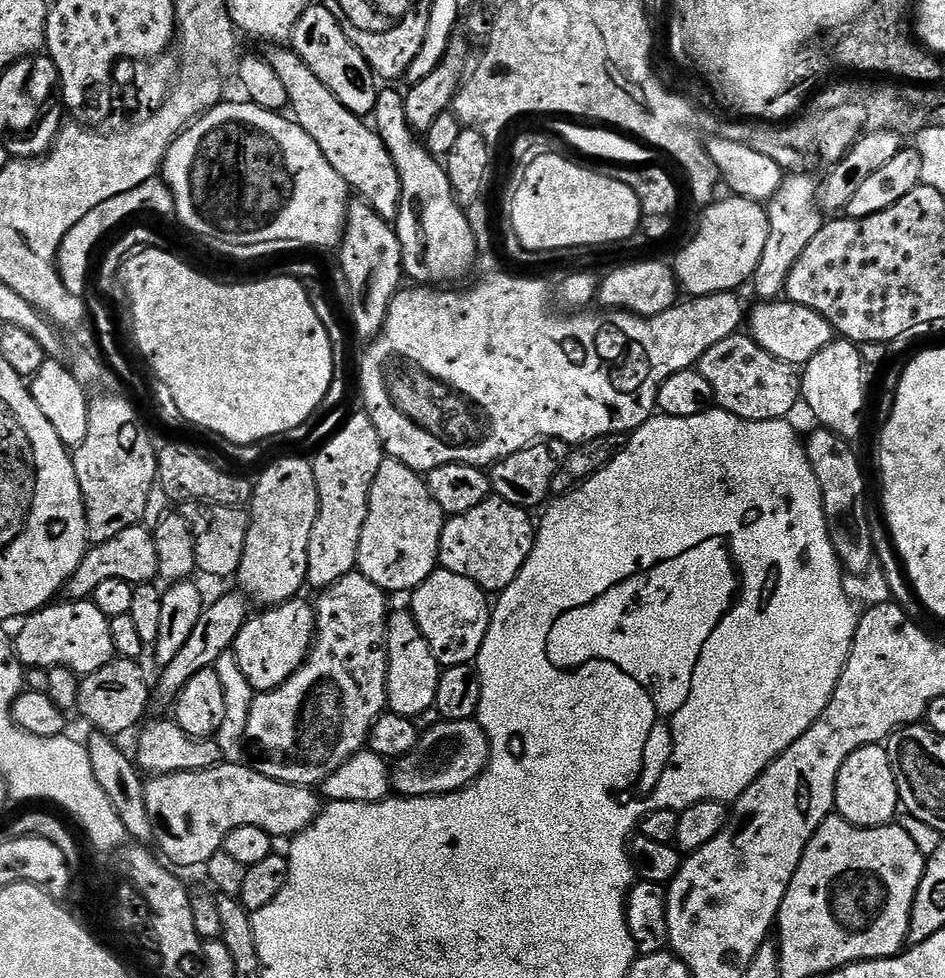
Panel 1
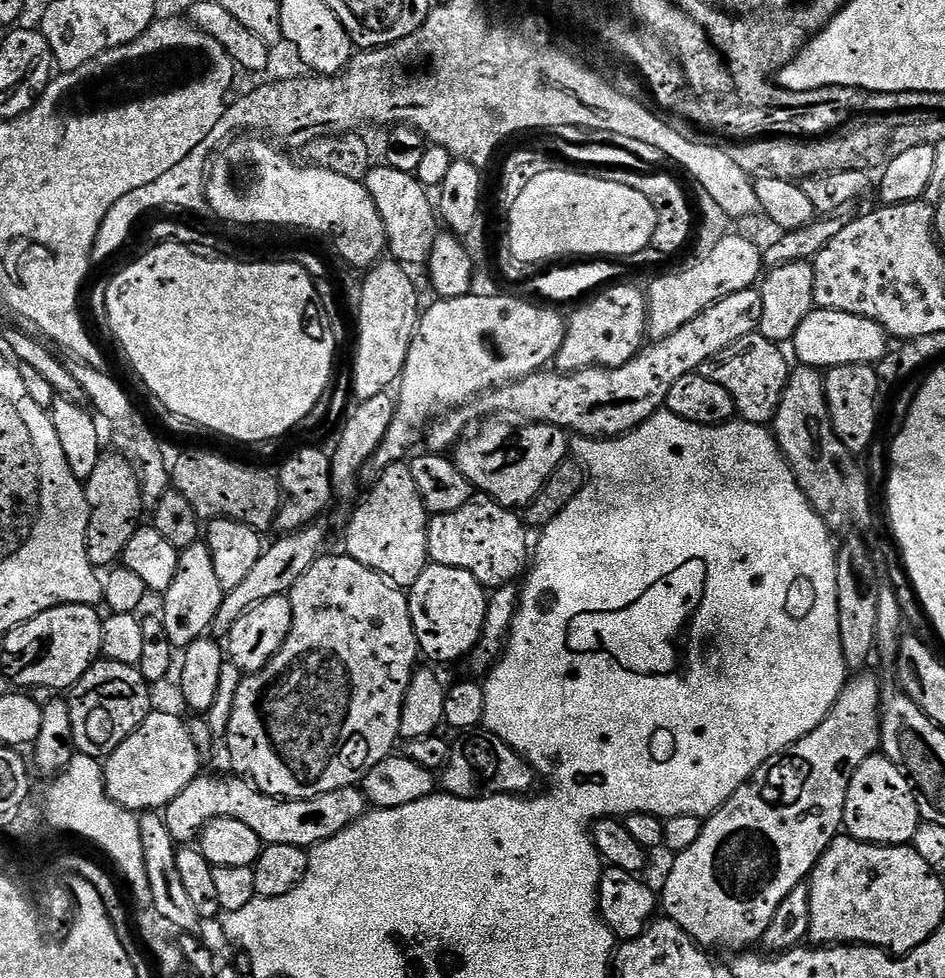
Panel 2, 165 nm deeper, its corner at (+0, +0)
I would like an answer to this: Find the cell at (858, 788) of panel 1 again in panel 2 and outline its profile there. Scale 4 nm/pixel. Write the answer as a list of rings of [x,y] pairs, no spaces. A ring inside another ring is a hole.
[[[883,754],[866,758],[858,770],[854,770],[854,778],[850,778],[850,786],[846,790],[846,806],[844,807],[844,828],[847,835],[867,844],[906,844],[911,845],[915,832],[921,824],[920,811],[916,801],[916,791],[912,783],[894,761]]]

